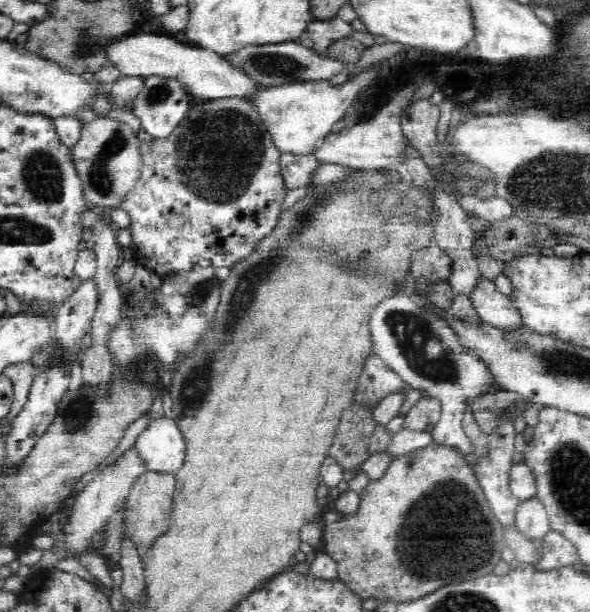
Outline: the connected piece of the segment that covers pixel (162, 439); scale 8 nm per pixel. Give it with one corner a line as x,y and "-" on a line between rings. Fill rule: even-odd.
173,418
154,419
136,437
133,448
146,469
156,473
174,475
184,463
186,445

